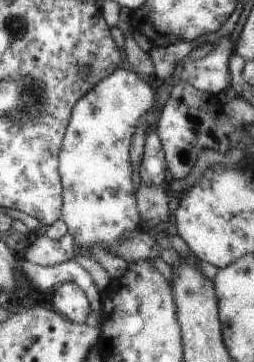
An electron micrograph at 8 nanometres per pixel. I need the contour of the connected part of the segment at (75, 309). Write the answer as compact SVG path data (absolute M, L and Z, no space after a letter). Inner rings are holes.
M72 282L55 286L47 298L52 309L72 323L84 324L91 309L82 289Z

